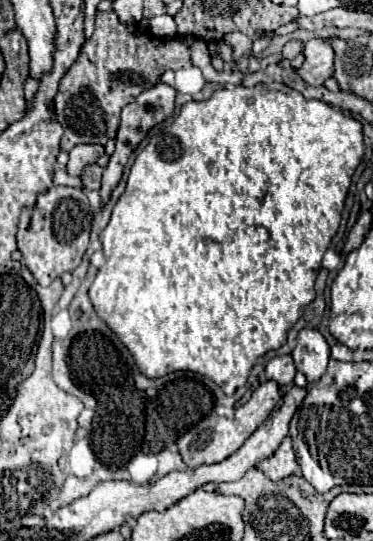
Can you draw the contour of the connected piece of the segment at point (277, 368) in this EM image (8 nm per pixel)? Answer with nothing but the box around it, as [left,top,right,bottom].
[266,356,296,386]

